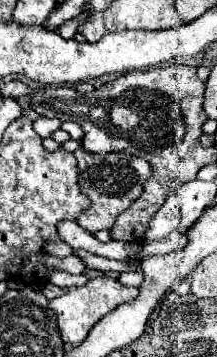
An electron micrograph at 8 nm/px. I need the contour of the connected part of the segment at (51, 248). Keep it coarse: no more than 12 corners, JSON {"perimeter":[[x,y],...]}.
{"perimeter":[[60,240],[49,241],[46,251],[60,258],[73,254]]}

